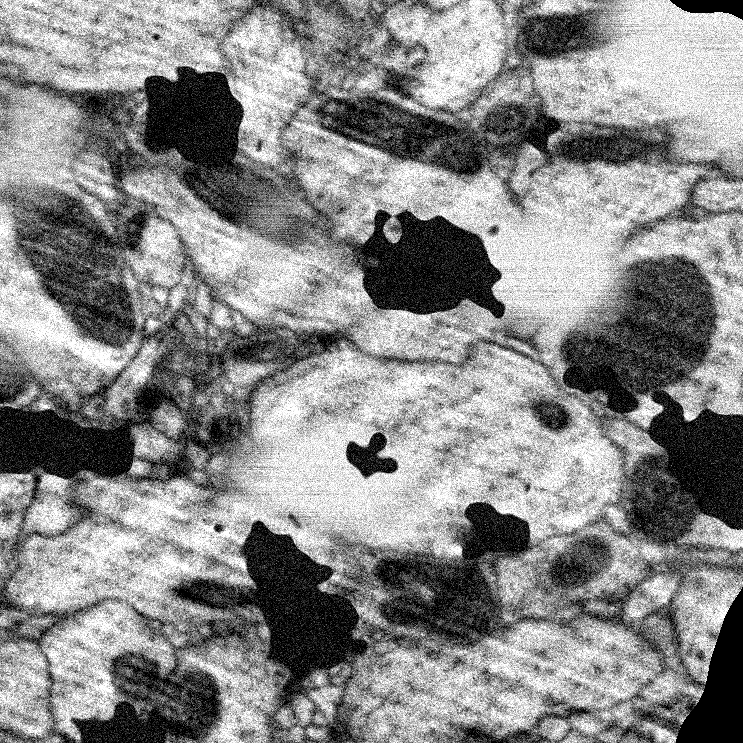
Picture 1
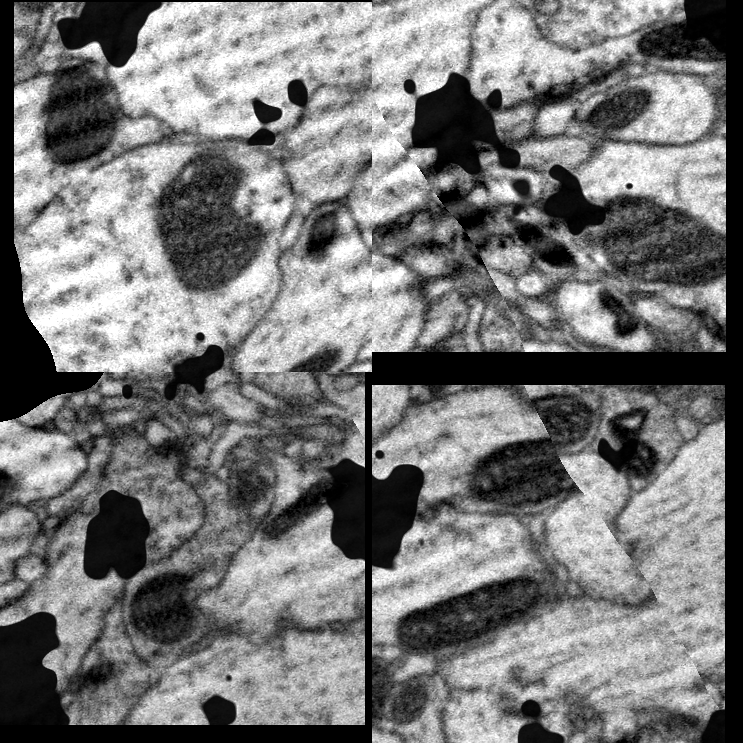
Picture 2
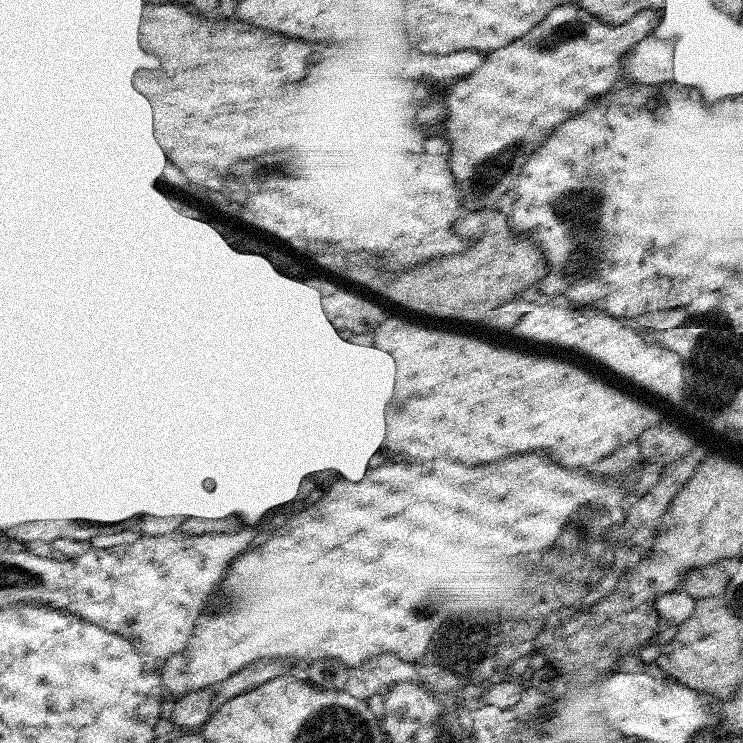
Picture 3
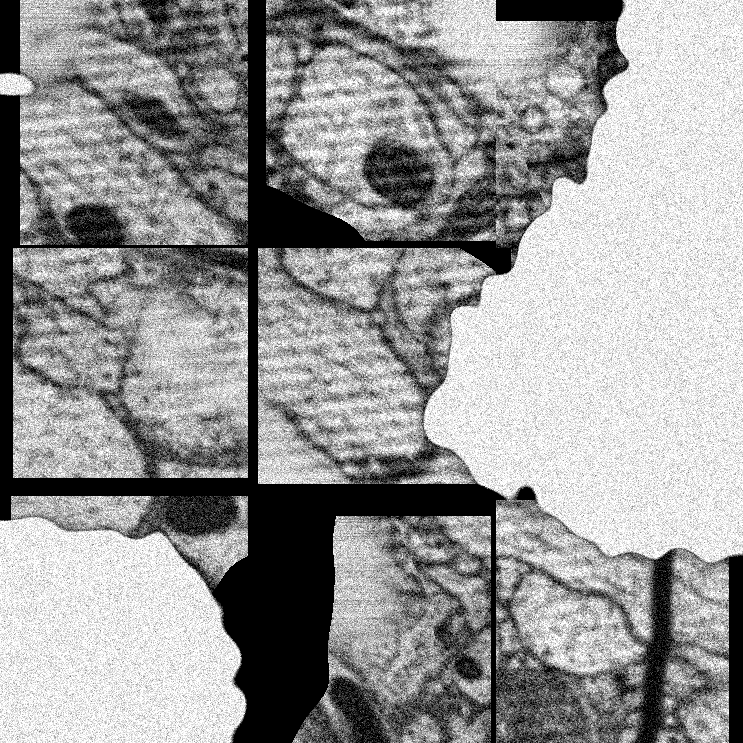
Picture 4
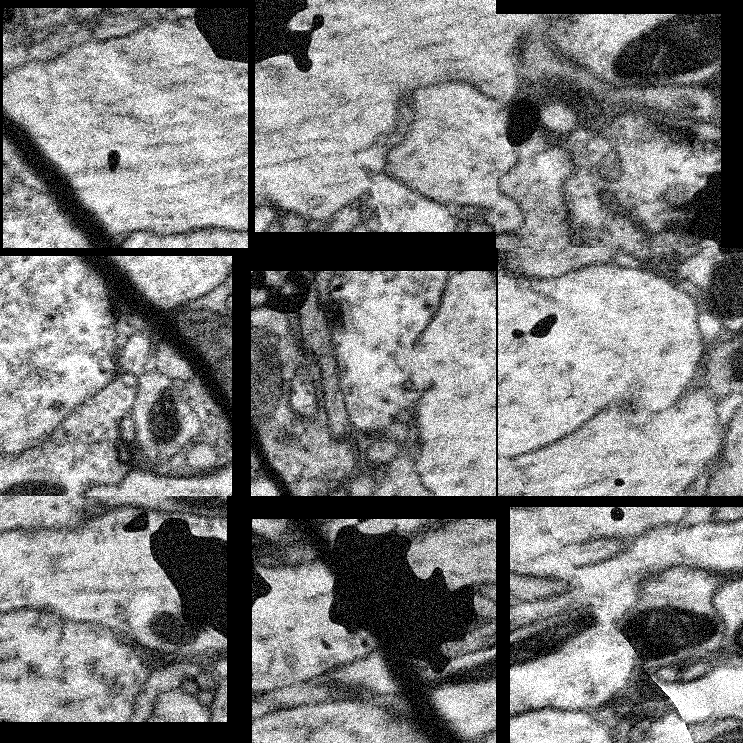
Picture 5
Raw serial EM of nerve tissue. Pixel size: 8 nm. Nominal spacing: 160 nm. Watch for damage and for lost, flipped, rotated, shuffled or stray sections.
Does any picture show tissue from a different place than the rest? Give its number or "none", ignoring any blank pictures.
none

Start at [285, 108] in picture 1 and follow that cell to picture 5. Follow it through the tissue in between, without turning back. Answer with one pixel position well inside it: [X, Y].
[161, 272]

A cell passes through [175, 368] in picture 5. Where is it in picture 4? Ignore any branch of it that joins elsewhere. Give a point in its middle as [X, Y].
[465, 741]

